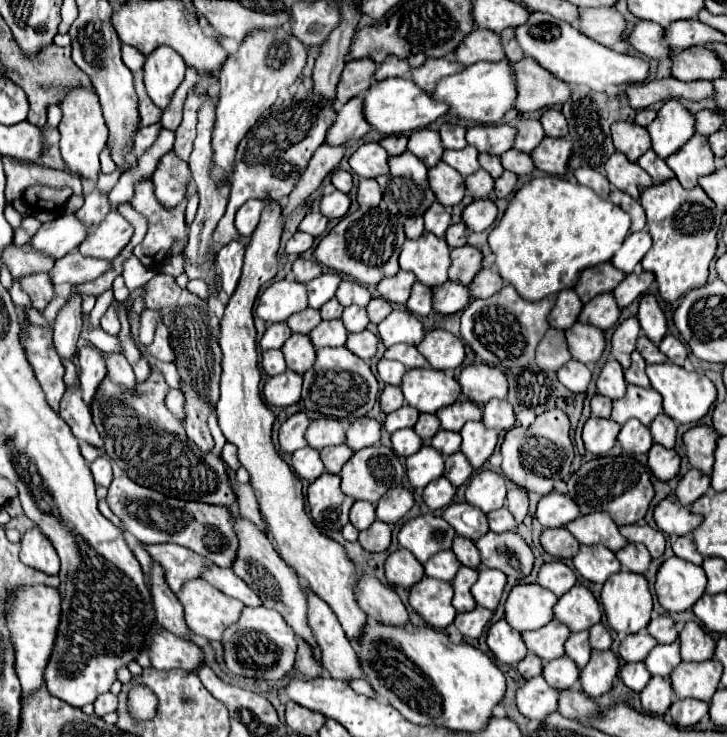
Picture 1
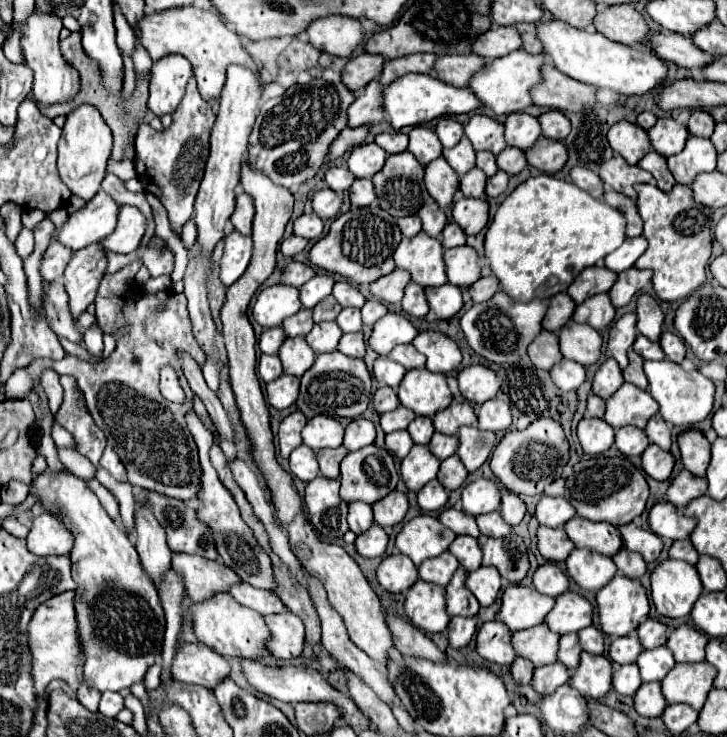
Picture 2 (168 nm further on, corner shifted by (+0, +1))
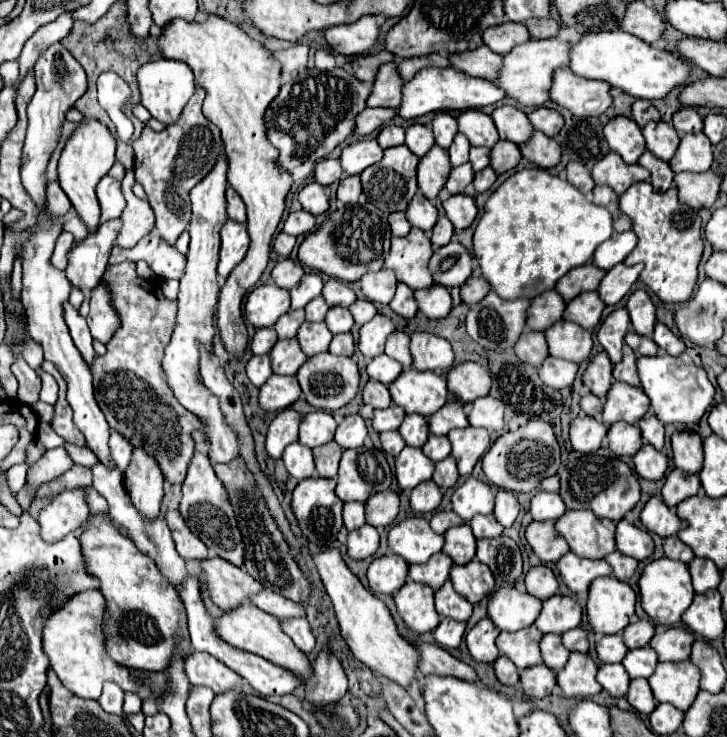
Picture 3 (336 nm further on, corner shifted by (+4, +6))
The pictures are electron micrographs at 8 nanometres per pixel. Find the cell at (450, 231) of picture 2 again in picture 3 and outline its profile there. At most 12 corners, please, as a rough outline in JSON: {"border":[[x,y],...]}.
{"border":[[439,218],[431,230],[435,248],[453,240],[455,228],[449,218]]}

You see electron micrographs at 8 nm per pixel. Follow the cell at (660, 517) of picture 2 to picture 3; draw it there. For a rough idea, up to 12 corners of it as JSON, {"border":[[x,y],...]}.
{"border":[[653,496],[641,512],[641,522],[661,538],[675,536],[683,520]]}

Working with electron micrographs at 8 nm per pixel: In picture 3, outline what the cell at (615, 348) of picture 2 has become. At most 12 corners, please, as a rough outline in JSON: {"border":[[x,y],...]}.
{"border":[[611,312],[597,340],[611,362],[621,360],[623,338],[629,332],[629,312]]}

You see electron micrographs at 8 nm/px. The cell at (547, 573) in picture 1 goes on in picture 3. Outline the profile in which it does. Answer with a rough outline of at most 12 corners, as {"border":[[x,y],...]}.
{"border":[[545,564],[525,576],[527,592],[539,600],[557,594],[557,578]]}

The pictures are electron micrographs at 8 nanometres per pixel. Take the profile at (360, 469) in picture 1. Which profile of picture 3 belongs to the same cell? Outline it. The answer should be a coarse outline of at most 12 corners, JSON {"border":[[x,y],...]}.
{"border":[[343,452],[335,494],[365,502],[387,490],[393,474],[385,452]]}

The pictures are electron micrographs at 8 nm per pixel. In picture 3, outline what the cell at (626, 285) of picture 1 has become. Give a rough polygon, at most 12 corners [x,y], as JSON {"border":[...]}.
{"border":[[613,266],[599,284],[605,304],[617,304],[643,266]]}

